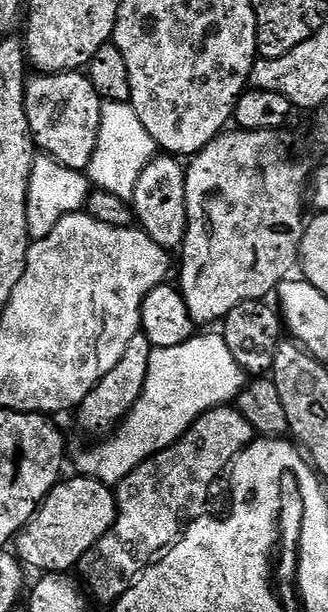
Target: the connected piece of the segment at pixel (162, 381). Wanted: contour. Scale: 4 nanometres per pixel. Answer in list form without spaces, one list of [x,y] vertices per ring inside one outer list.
[[[201,331],[179,347],[154,349],[151,367],[147,367],[147,383],[139,403],[131,407],[115,432],[85,449],[77,457],[76,472],[83,477],[99,479],[99,483],[116,487],[139,463],[156,457],[159,451],[174,445],[207,411],[236,402],[247,384],[247,374],[231,356],[220,332]]]

